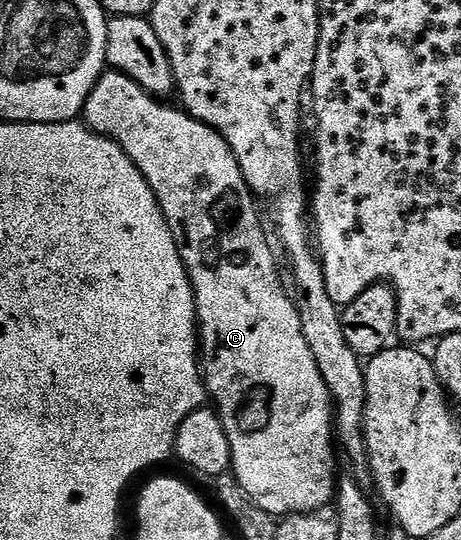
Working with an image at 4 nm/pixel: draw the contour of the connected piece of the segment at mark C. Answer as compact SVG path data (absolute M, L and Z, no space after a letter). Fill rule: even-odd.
M108 70L108 71L105 71L105 73L104 73L104 75L103 75L103 76L101 76L101 78L100 78L100 80L99 80L99 81L98 81L98 83L96 83L96 85L95 85L95 86L94 86L94 90L93 90L93 91L92 91L92 93L91 93L91 94L90 94L90 95L89 95L89 96L88 96L88 101L86 101L86 103L85 103L85 104L84 104L84 111L83 111L83 113L82 113L82 116L83 116L83 119L84 119L84 120L85 120L85 121L86 121L86 124L87 124L87 127L89 127L89 128L91 128L91 129L92 129L92 131L94 131L94 132L96 132L96 133L97 133L97 134L98 134L98 135L99 135L99 136L107 136L107 137L108 137L108 139L110 139L110 140L112 140L112 141L114 141L114 143L115 143L115 144L118 144L118 145L119 145L119 146L120 146L120 149L122 149L122 150L123 150L123 151L124 151L124 153L126 153L126 154L127 154L127 155L128 155L128 157L130 157L130 159L131 159L131 160L132 160L132 161L133 161L133 162L134 162L134 166L138 166L138 170L139 170L139 171L140 171L140 173L142 173L142 174L143 174L143 176L144 176L144 177L145 177L145 178L146 178L146 182L147 182L147 183L148 183L148 185L149 185L149 186L150 186L150 190L154 190L154 194L155 194L155 195L156 195L156 197L157 197L157 198L158 198L158 206L159 206L159 207L160 207L160 209L161 209L161 210L162 210L162 214L163 214L163 215L164 215L164 217L165 217L165 218L166 218L166 222L167 222L167 223L168 223L168 225L169 225L169 226L170 226L170 230L171 230L171 231L172 231L172 233L173 233L173 234L174 234L174 242L175 242L175 243L176 243L176 245L177 245L177 246L178 246L178 254L182 254L182 262L183 262L183 263L184 263L184 265L185 265L185 266L186 266L186 270L187 270L187 271L188 271L188 277L189 277L189 278L190 278L190 282L191 282L191 283L192 283L192 289L193 289L193 290L194 290L194 294L195 294L195 295L196 295L196 323L197 323L197 325L198 325L198 355L199 355L199 357L200 357L200 362L201 362L201 365L202 365L202 375L203 375L203 377L204 377L204 387L205 387L205 389L206 389L206 392L207 392L207 395L208 395L208 396L209 396L209 397L210 397L210 400L211 400L211 403L212 403L212 404L213 404L213 405L214 405L214 407L215 407L215 409L216 409L216 411L217 411L217 412L219 412L219 414L220 414L220 421L221 421L221 422L222 422L222 426L223 426L223 427L224 427L224 429L225 429L225 430L226 430L226 438L227 438L227 439L228 439L228 441L229 441L229 442L230 442L230 450L231 450L231 451L232 451L232 467L231 467L231 469L230 469L230 472L231 472L231 475L233 475L233 476L235 476L235 477L236 477L236 480L237 480L237 481L238 481L238 482L239 482L239 484L240 484L240 485L241 485L241 486L242 486L242 490L243 490L243 491L244 491L244 493L246 493L246 495L247 495L247 496L248 496L248 497L249 497L249 498L250 498L250 499L252 499L252 500L253 500L253 502L255 502L255 504L256 504L256 505L257 505L257 506L258 506L258 507L259 507L259 508L260 508L260 509L261 509L261 510L262 510L262 511L263 511L263 512L268 512L268 513L270 513L270 514L271 514L271 515L272 515L272 517L274 517L274 518L283 518L283 517L285 517L285 516L291 516L291 515L293 515L293 514L312 514L312 513L315 513L315 512L316 512L316 511L317 511L317 510L324 510L324 507L326 507L326 506L327 506L327 504L328 504L328 507L329 507L329 505L331 505L331 504L332 504L332 503L333 503L333 500L334 500L334 497L335 497L335 494L336 494L336 485L337 485L337 483L338 483L338 475L337 475L337 476L336 476L336 452L337 452L337 456L338 456L338 448L337 448L337 445L336 445L336 444L335 444L335 443L334 443L334 405L333 405L333 402L332 402L332 395L330 395L330 393L329 393L329 392L328 392L328 391L327 391L327 390L326 390L326 382L322 382L322 374L321 374L321 373L320 373L320 371L319 371L319 370L318 370L318 362L314 362L314 354L310 354L310 346L306 346L306 334L302 334L302 322L301 322L301 321L300 321L300 319L299 319L299 318L298 318L298 310L297 310L297 309L296 309L296 302L295 302L295 299L293 299L293 297L292 297L292 296L291 296L291 295L289 295L289 293L288 293L288 296L287 296L287 294L286 294L286 293L284 293L284 284L283 284L283 282L282 282L282 281L280 281L280 272L279 272L279 270L278 270L278 269L276 269L276 256L275 256L275 254L274 254L274 253L272 253L272 244L273 244L273 241L272 241L272 240L271 240L271 239L270 239L270 236L269 236L269 240L270 240L270 241L268 241L268 236L267 236L267 234L266 234L266 233L264 233L264 228L263 228L263 226L262 226L262 225L260 225L260 212L259 212L259 210L258 210L258 209L256 209L256 203L258 203L258 200L257 200L257 197L256 197L256 196L255 196L255 195L254 195L254 193L253 193L253 191L252 191L252 189L251 189L251 188L249 188L249 186L248 186L248 183L247 183L247 182L246 182L246 178L245 178L245 177L244 177L244 175L243 175L243 174L242 174L242 170L241 170L241 169L240 169L240 167L239 167L239 166L238 166L238 162L237 162L237 161L236 161L236 159L235 159L235 158L234 158L234 154L233 154L233 153L232 153L232 151L231 151L231 150L230 150L230 146L229 146L229 145L228 145L228 143L226 143L226 141L225 141L225 140L224 140L224 139L223 139L223 138L222 138L222 137L221 137L221 136L220 136L220 135L218 135L218 134L217 134L217 132L216 132L216 131L215 131L215 130L213 130L213 128L211 128L211 127L210 127L210 126L206 126L206 125L205 125L205 124L204 124L204 123L203 123L203 122L202 122L202 121L200 121L200 120L195 120L195 118L194 118L194 117L193 117L193 116L189 116L189 115L188 115L188 113L187 113L187 112L185 112L185 111L184 111L184 109L183 109L183 107L180 107L180 106L175 106L175 107L176 107L176 108L171 108L171 106L170 106L170 105L168 105L168 102L165 102L165 101L164 101L164 100L163 100L163 99L160 99L160 98L157 98L157 97L154 97L154 96L151 96L151 94L150 94L150 93L149 93L149 92L144 92L144 91L143 91L143 90L142 90L142 86L138 86L138 82L134 82L134 81L133 81L133 80L131 80L131 79L130 79L130 78L126 78L126 74L122 74L122 73L121 73L121 72L114 72L114 71L111 71L111 70Z

